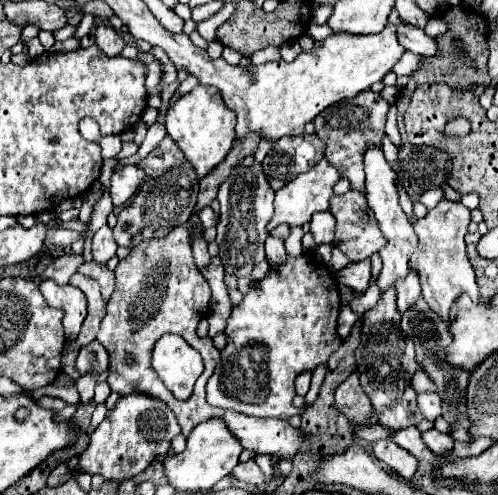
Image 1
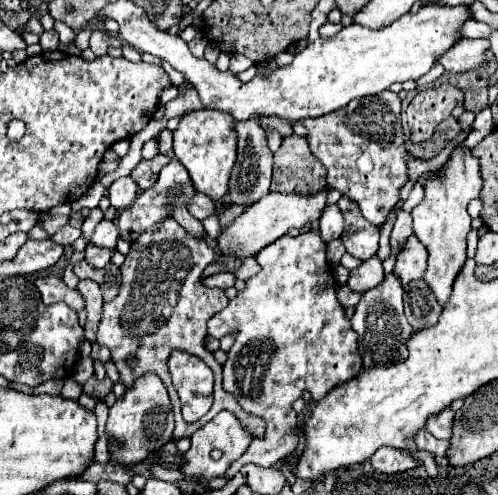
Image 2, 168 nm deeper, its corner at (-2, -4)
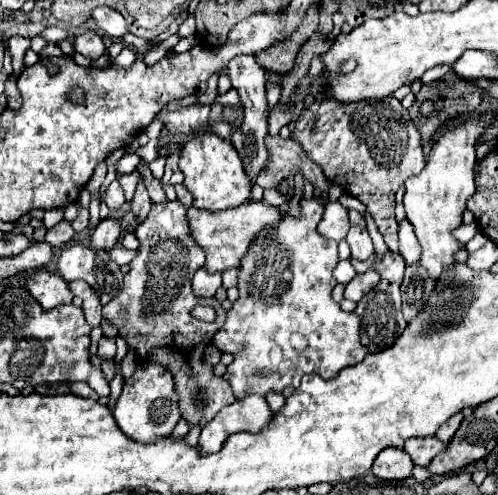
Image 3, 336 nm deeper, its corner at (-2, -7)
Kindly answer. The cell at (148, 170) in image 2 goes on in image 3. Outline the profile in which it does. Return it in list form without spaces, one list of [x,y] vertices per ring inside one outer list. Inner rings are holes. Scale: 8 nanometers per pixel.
[[[140,181],[140,183],[138,183],[138,187],[136,187],[136,193],[134,193],[134,199],[132,199],[130,207],[132,207],[132,211],[134,211],[136,219],[140,219],[140,221],[144,221],[144,219],[146,219],[146,215],[148,215],[150,207],[152,207],[152,201],[150,201],[148,191],[146,191],[146,187],[144,187],[144,183],[142,183],[142,181]]]

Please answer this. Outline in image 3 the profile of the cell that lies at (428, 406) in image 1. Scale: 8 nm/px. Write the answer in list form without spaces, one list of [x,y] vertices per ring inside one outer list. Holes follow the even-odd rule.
[[[456,413],[456,415],[452,415],[440,429],[438,429],[438,433],[436,433],[436,437],[440,439],[440,441],[444,441],[444,443],[448,443],[450,439],[452,439],[452,435],[456,433],[456,429],[460,427],[460,423],[462,423],[462,419],[464,419],[464,415],[462,413]]]

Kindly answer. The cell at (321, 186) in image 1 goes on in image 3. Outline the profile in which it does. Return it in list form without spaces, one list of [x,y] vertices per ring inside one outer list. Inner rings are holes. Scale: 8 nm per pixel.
[[[248,203],[248,205],[240,205],[240,207],[232,207],[232,209],[224,209],[224,211],[200,211],[190,207],[186,213],[188,219],[188,227],[190,227],[190,235],[192,239],[204,249],[206,253],[206,263],[204,269],[208,273],[218,273],[218,271],[226,271],[230,267],[238,267],[240,265],[240,257],[248,251],[252,239],[256,237],[256,233],[266,227],[266,225],[276,225],[280,221],[280,209],[278,207],[270,207],[266,203]]]

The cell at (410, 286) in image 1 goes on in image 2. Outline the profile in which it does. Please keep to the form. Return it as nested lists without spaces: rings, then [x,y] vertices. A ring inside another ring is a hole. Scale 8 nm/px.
[[[410,236],[408,248],[396,258],[394,272],[402,286],[408,286],[412,280],[420,280],[424,276],[424,268],[428,266],[426,262],[426,248],[416,240],[416,236]]]

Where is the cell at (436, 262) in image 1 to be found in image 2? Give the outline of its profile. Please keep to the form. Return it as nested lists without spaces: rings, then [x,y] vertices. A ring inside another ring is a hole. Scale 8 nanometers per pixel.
[[[456,148],[444,172],[432,174],[424,184],[424,200],[412,210],[414,218],[414,236],[428,250],[428,270],[424,272],[424,280],[434,292],[440,306],[444,306],[452,294],[452,284],[466,262],[466,236],[470,232],[472,218],[468,214],[468,202],[480,196],[482,178],[480,164],[470,154],[468,148]]]

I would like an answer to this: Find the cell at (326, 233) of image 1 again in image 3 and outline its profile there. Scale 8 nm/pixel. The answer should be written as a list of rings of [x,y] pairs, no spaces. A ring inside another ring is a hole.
[[[328,201],[318,223],[318,233],[328,239],[342,241],[348,233],[348,209],[342,207],[338,201]]]

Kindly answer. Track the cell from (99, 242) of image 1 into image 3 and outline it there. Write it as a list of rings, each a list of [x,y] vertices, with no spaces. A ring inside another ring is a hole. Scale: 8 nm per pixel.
[[[104,219],[100,221],[100,225],[94,229],[92,239],[90,239],[90,247],[92,249],[112,249],[118,245],[122,237],[122,227],[118,221],[114,219]]]

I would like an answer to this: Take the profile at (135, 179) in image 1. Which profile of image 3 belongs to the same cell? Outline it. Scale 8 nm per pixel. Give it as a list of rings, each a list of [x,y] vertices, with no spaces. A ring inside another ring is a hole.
[[[116,179],[108,185],[108,189],[104,193],[104,203],[110,209],[120,209],[124,205],[124,191],[122,191],[122,187],[120,187],[120,183]]]

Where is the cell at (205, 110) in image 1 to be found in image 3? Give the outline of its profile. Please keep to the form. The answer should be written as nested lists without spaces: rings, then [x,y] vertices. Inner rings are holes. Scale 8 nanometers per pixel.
[[[214,133],[200,135],[198,139],[192,139],[182,147],[180,169],[186,177],[184,185],[194,197],[192,207],[196,209],[222,211],[252,201],[252,181],[246,175],[236,149],[230,141],[224,141]]]

